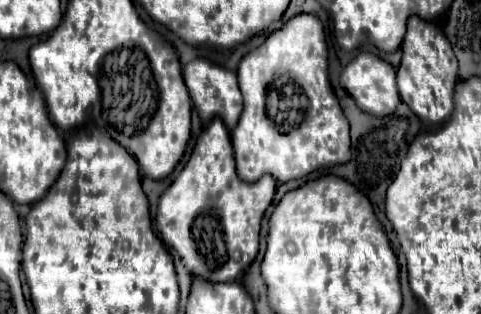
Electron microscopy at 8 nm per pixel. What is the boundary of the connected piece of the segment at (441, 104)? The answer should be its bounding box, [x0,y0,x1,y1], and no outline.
[397,16,457,124]

